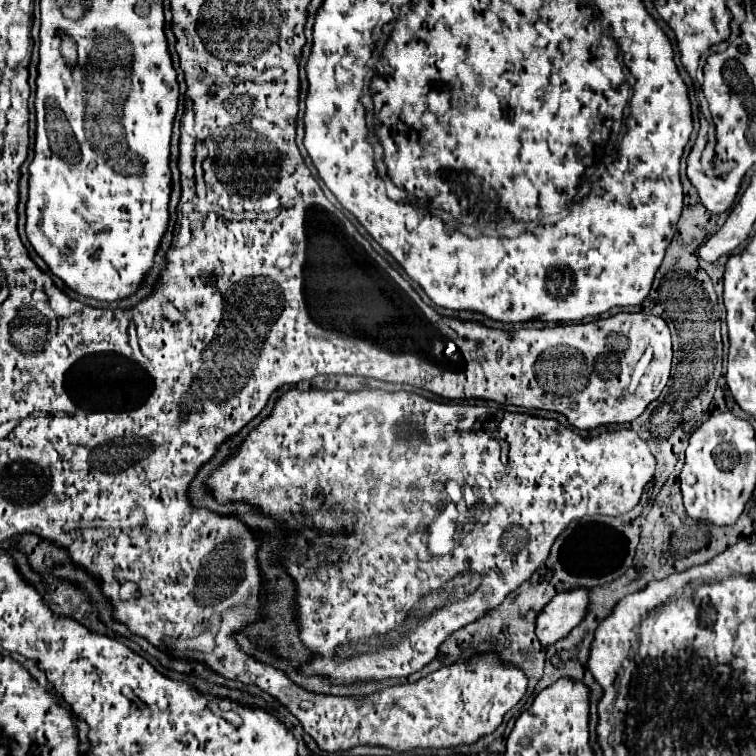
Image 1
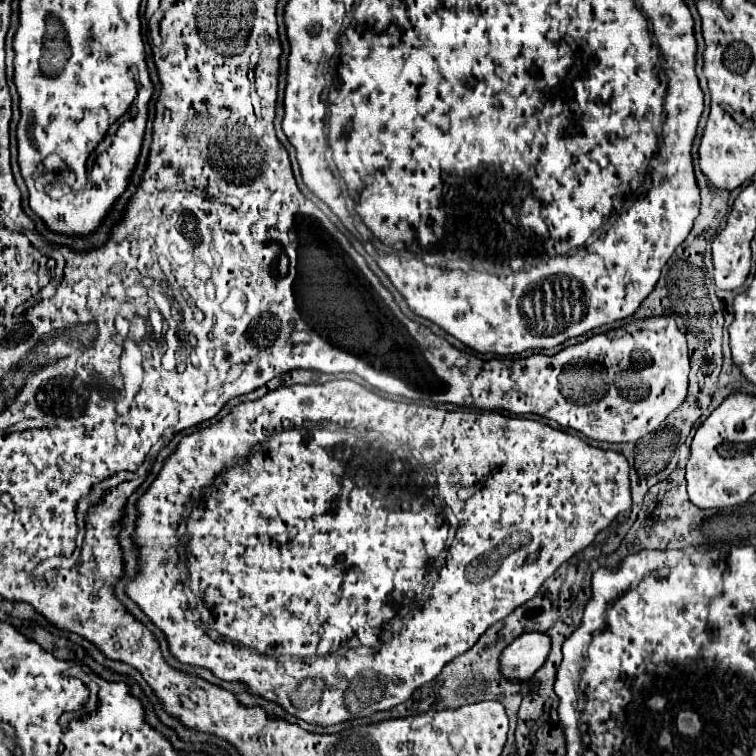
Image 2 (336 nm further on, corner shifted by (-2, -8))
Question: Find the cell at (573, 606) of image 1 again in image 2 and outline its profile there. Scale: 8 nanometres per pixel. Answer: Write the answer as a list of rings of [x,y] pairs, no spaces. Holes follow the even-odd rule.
[[[523,633],[507,645],[499,657],[499,671],[507,681],[529,681],[545,663],[551,639],[545,633]]]

